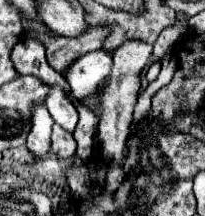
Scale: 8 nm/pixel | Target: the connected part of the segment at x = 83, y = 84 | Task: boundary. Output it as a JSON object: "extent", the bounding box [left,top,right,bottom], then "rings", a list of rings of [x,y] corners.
{"extent":[65,51,111,99],"rings":[[[95,51],[89,55],[79,57],[73,67],[67,69],[65,79],[73,89],[73,95],[77,99],[85,99],[91,93],[99,89],[99,85],[105,81],[105,77],[111,71],[111,55],[107,51]]]}

